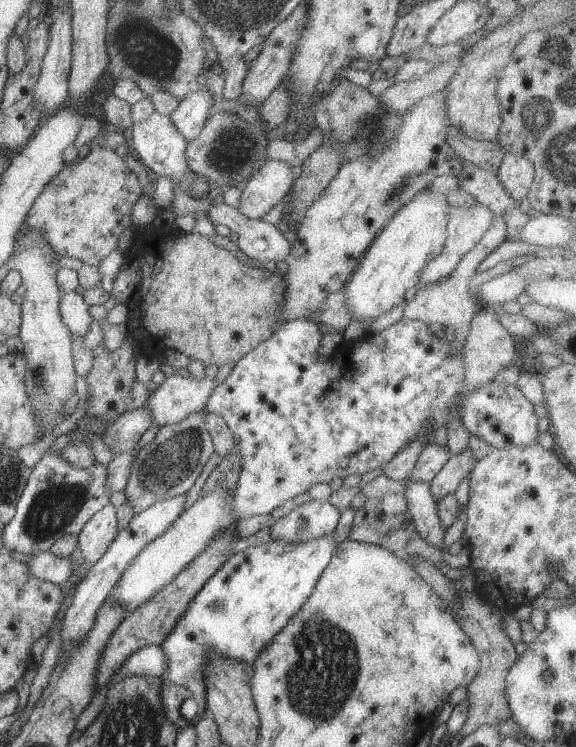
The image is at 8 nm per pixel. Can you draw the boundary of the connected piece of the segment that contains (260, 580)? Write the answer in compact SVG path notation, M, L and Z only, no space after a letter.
M334 532L308 542L284 542L270 538L262 546L241 546L218 568L190 601L184 616L162 642L168 658L160 680L161 703L167 719L184 731L207 711L204 682L205 650L252 665L260 650L290 622L308 600L316 583L338 548Z

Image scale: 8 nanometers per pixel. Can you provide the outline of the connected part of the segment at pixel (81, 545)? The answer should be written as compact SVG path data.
M108 503L93 514L79 532L77 554L90 566L96 564L108 550L108 546L114 542L118 532L117 509Z

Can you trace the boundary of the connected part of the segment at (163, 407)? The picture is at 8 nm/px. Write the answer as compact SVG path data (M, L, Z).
M175 374L166 377L166 381L158 386L146 402L146 410L152 414L152 423L156 426L178 424L186 416L201 412L216 390L218 382L215 378L193 378Z

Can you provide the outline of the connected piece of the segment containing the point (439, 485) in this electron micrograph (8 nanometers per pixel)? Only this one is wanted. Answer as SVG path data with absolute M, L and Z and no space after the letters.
M470 448L457 457L450 457L429 483L435 500L454 493L460 481L469 474L475 464L476 461L471 457Z

